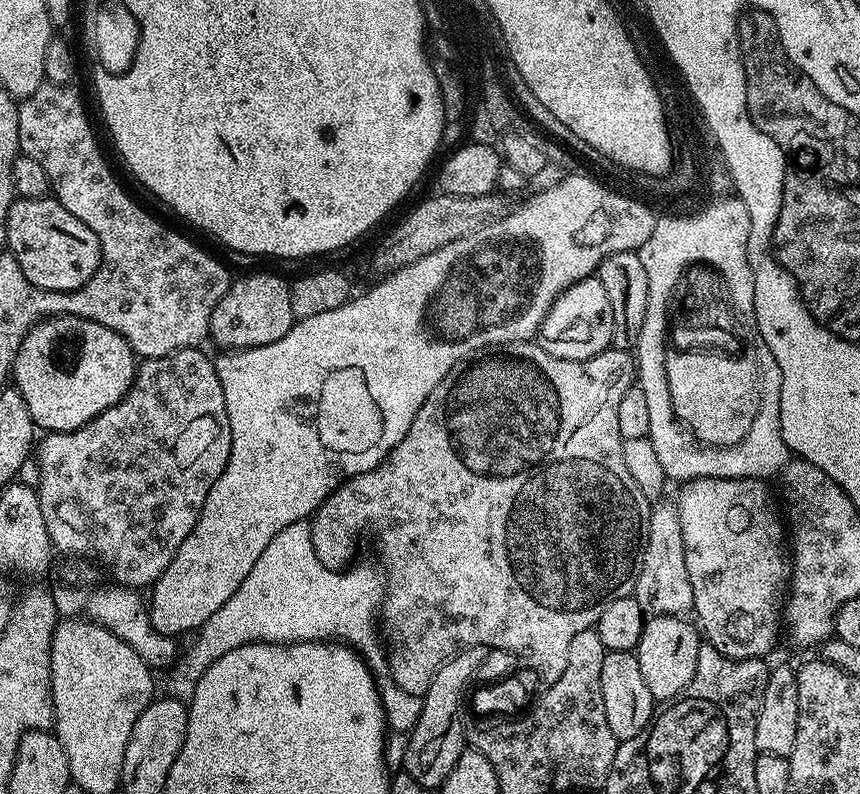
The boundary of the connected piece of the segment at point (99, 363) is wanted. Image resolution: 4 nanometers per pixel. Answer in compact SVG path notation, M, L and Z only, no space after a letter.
M77 316L40 321L16 351L14 387L26 398L37 429L73 432L114 406L136 381L138 357L114 330Z

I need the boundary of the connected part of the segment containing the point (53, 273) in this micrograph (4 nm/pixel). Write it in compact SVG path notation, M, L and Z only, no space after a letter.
M48 196L18 198L12 203L8 219L8 251L16 257L18 266L22 266L22 274L26 274L26 278L34 282L34 286L51 292L78 290L86 282L90 282L92 275L100 268L101 262L100 243L94 230L90 230L86 222L74 218L74 214L66 210L66 206Z

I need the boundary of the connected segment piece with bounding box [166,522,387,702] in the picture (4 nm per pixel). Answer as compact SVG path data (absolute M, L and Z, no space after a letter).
M301 522L286 526L286 530L279 532L279 534L277 534L270 542L270 546L266 546L266 550L262 550L262 558L258 558L258 562L254 562L254 570L250 570L250 574L246 574L246 582L242 582L242 586L238 586L238 590L234 590L234 594L230 594L230 599L228 599L227 602L215 612L215 614L210 614L210 618L206 618L206 622L195 633L194 639L196 639L196 641L189 646L188 653L186 653L185 656L183 653L183 655L177 659L176 663L172 665L170 671L167 673L167 676L169 675L168 689L166 689L167 695L174 697L176 700L183 700L185 702L191 701L194 690L196 689L195 680L197 680L197 678L199 678L211 664L218 662L218 658L222 658L222 654L230 654L231 652L236 652L242 646L246 646L247 644L258 644L261 642L266 644L282 644L285 642L299 642L301 640L343 642L347 647L359 652L360 655L364 657L364 663L373 671L383 671L387 665L387 657L386 651L384 652L383 646L380 645L380 636L376 633L376 620L378 624L378 617L381 615L382 605L384 603L386 576L377 565L376 569L372 564L355 564L356 563L353 563L347 570L327 568L318 560L318 554L314 552L311 523Z

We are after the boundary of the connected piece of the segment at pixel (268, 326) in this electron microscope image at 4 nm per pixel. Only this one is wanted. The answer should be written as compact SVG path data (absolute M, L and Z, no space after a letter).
M256 272L253 276L233 279L228 293L214 308L208 327L211 343L221 344L224 350L257 348L278 342L292 329L294 317L290 306L290 284L280 276Z

